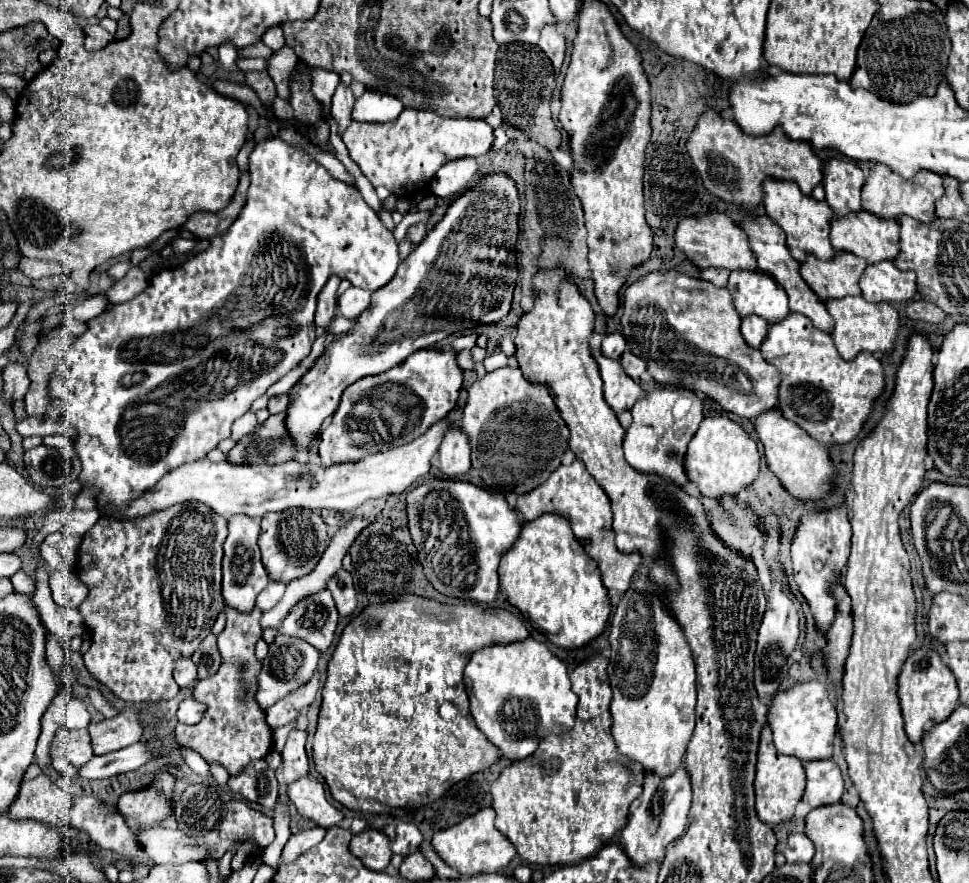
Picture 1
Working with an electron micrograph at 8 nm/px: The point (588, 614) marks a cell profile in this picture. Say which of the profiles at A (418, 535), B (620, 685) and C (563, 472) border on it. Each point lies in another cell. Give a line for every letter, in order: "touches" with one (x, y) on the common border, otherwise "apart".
A: touches (505, 553)
B: touches (609, 619)
C: touches (577, 538)

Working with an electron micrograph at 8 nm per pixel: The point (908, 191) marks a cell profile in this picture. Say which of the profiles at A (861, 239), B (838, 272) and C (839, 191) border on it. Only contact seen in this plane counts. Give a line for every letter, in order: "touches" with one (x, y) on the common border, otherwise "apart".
A: touches (877, 214)
B: apart
C: touches (861, 189)

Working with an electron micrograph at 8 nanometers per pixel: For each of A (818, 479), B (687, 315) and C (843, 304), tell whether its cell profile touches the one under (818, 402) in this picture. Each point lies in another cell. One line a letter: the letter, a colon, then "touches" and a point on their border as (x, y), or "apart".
A: touches (801, 428)
B: touches (777, 372)
C: touches (839, 353)

